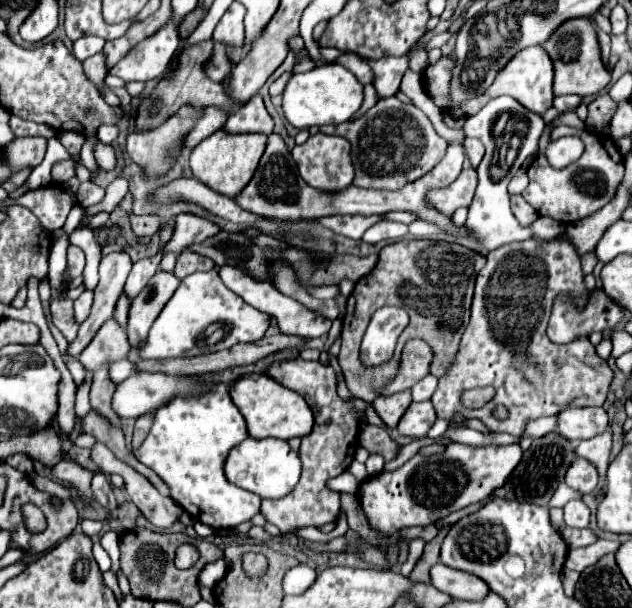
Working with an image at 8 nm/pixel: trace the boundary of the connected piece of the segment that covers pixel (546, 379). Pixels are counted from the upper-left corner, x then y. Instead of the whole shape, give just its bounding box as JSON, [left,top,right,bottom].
[432,240,614,436]

